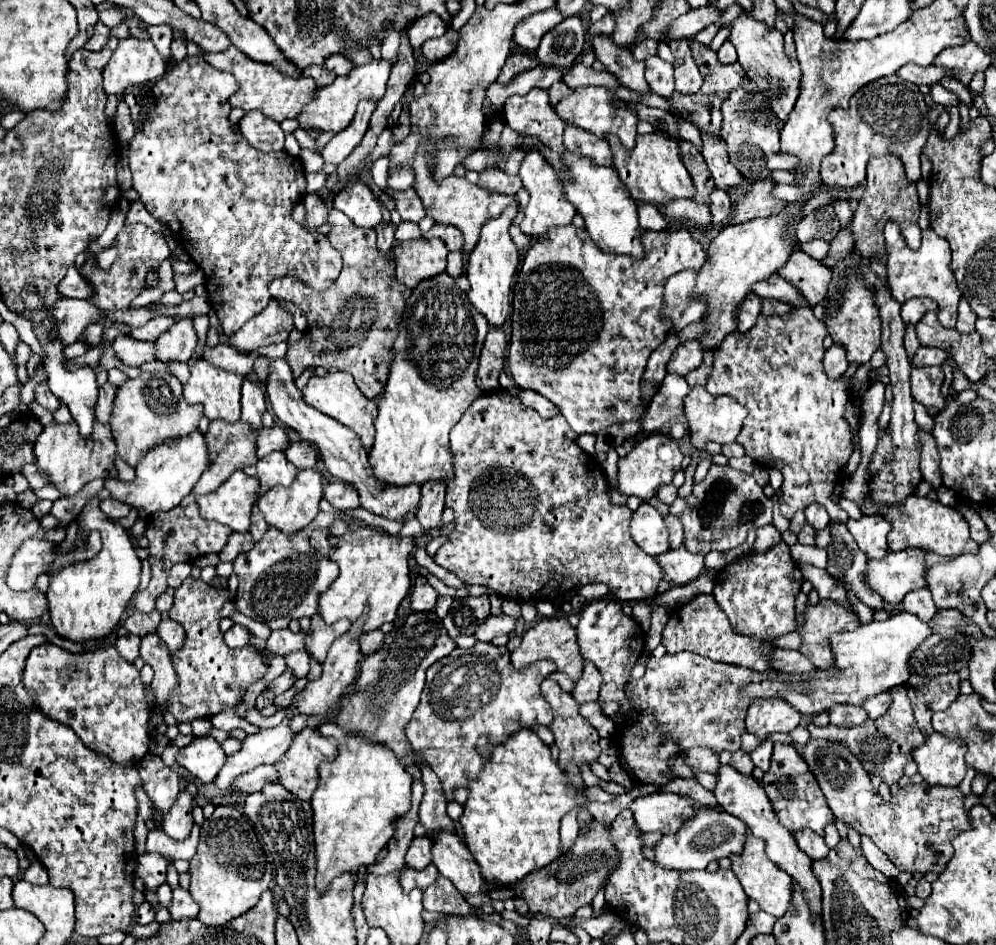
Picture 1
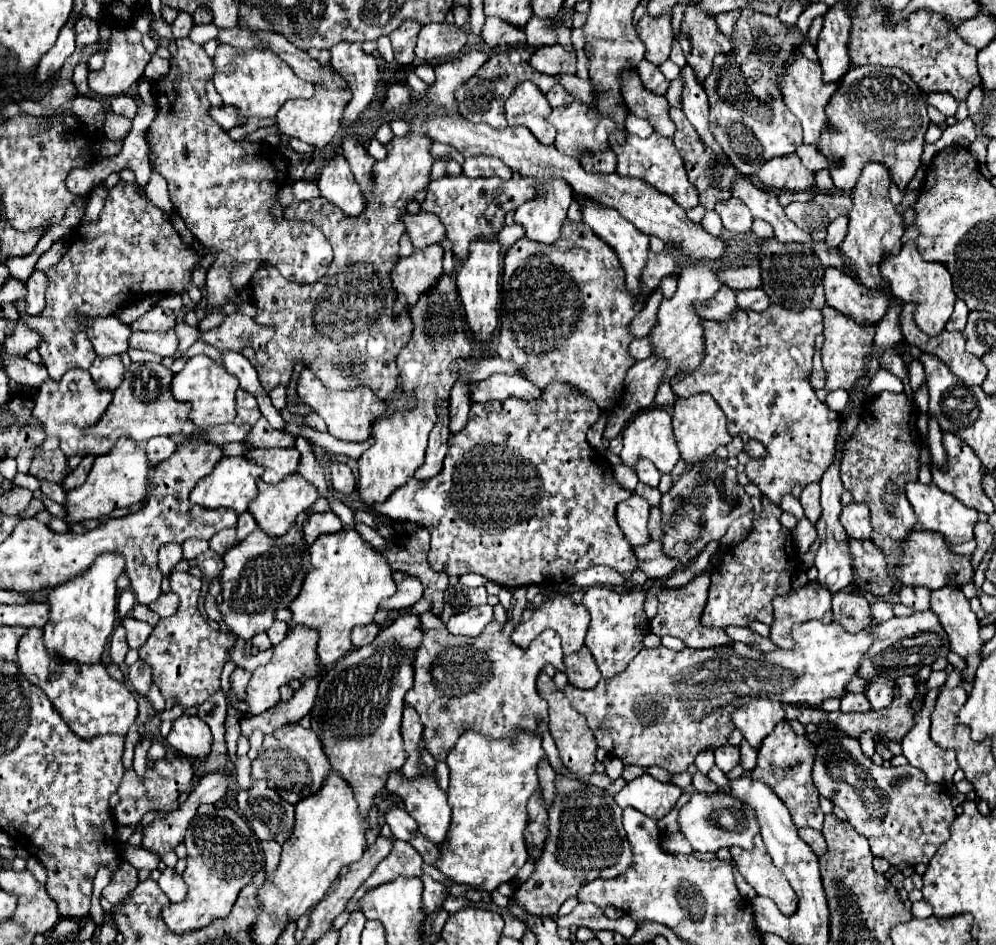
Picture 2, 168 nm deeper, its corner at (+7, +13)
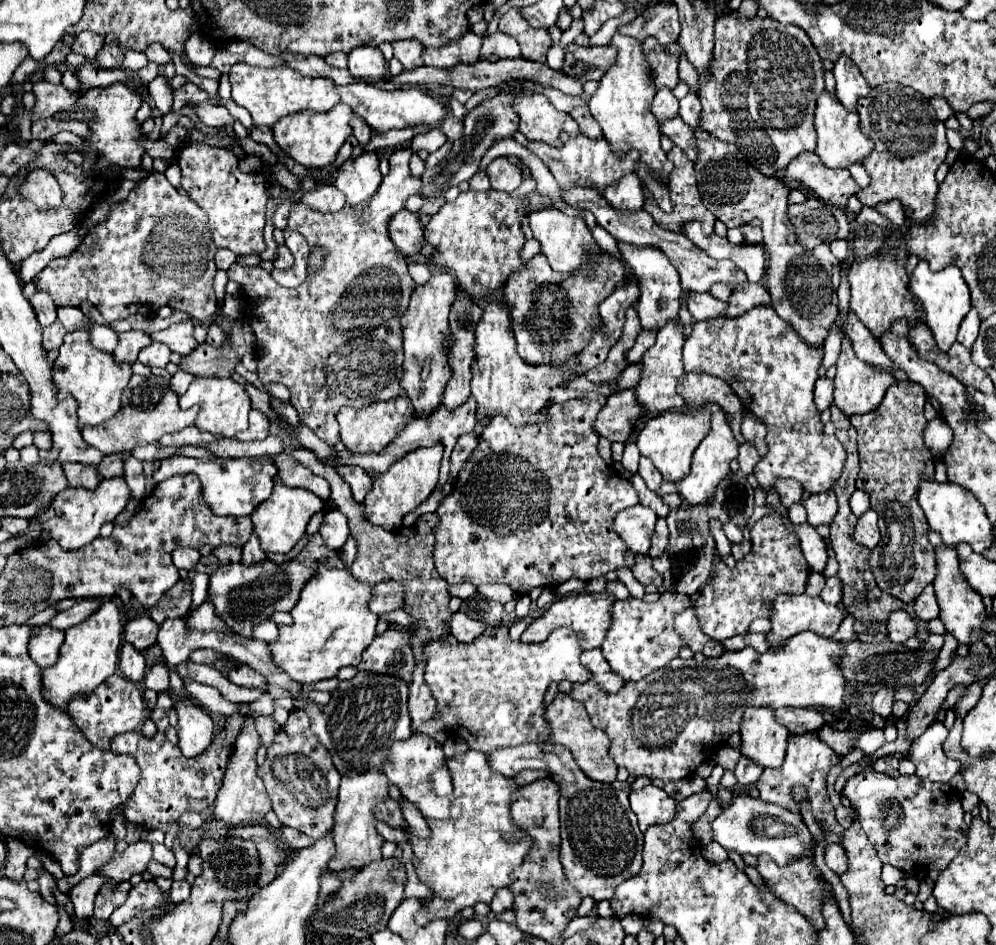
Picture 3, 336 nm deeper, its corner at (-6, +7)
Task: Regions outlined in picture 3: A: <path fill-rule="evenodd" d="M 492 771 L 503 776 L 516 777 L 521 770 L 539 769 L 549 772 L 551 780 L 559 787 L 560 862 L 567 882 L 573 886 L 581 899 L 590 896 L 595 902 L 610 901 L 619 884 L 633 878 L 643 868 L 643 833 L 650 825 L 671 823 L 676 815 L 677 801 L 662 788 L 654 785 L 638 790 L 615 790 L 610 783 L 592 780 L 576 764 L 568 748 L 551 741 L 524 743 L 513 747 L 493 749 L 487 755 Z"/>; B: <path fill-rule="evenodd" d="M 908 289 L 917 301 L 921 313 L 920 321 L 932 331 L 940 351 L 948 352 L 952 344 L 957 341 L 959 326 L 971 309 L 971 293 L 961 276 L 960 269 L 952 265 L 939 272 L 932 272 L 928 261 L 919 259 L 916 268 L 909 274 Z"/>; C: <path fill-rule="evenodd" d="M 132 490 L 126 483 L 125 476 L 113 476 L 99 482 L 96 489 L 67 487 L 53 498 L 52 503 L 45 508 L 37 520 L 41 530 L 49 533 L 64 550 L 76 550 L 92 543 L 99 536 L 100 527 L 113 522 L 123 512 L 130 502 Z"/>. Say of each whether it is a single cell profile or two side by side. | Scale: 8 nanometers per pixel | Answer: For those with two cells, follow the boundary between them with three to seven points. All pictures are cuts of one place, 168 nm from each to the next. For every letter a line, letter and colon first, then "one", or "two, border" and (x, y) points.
A: two, border (629, 791), (628, 800), (630, 808), (636, 816), (637, 826), (642, 833)
B: one
C: one

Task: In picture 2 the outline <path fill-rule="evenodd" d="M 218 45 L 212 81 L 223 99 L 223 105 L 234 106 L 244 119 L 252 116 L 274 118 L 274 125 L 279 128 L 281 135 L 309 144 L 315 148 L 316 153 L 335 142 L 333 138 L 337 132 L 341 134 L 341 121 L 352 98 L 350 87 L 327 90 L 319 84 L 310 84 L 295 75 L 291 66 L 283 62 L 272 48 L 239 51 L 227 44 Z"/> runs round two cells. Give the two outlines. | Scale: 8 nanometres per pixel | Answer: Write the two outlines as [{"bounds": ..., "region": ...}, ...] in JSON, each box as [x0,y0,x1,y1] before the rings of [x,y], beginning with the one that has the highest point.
[{"bounds":[212,44,315,119],"region":[[[218,44],[214,57],[215,72],[212,81],[218,94],[223,99],[223,105],[234,106],[241,118],[248,119],[252,116],[263,119],[273,119],[281,106],[290,100],[308,99],[315,95],[315,85],[300,76],[295,75],[291,66],[283,62],[272,48],[264,50],[239,51],[227,44]]]},{"bounds":[274,85,352,152],"region":[[[315,85],[315,95],[308,99],[290,100],[281,106],[274,117],[274,125],[279,132],[289,138],[296,138],[305,144],[315,148],[315,152],[322,151],[326,146],[335,142],[335,134],[341,134],[341,121],[345,108],[351,101],[352,93],[350,87],[341,90],[327,90],[324,86]]]}]

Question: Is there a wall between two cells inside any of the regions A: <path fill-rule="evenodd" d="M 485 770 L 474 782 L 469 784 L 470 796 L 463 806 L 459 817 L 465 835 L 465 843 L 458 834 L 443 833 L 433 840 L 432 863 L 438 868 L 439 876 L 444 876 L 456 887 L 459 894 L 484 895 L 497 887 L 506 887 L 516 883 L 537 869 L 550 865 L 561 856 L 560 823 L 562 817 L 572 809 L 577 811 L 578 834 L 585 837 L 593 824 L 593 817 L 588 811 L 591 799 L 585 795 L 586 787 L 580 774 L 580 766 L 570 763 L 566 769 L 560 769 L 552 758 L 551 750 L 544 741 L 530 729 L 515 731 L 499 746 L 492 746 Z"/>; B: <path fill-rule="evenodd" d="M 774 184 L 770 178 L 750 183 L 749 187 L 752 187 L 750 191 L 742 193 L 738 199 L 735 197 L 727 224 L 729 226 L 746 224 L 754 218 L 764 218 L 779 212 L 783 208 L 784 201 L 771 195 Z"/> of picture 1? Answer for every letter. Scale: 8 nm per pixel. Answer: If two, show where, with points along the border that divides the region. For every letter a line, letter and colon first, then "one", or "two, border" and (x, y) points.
A: two, border (465, 843), (479, 866), (485, 891)
B: one

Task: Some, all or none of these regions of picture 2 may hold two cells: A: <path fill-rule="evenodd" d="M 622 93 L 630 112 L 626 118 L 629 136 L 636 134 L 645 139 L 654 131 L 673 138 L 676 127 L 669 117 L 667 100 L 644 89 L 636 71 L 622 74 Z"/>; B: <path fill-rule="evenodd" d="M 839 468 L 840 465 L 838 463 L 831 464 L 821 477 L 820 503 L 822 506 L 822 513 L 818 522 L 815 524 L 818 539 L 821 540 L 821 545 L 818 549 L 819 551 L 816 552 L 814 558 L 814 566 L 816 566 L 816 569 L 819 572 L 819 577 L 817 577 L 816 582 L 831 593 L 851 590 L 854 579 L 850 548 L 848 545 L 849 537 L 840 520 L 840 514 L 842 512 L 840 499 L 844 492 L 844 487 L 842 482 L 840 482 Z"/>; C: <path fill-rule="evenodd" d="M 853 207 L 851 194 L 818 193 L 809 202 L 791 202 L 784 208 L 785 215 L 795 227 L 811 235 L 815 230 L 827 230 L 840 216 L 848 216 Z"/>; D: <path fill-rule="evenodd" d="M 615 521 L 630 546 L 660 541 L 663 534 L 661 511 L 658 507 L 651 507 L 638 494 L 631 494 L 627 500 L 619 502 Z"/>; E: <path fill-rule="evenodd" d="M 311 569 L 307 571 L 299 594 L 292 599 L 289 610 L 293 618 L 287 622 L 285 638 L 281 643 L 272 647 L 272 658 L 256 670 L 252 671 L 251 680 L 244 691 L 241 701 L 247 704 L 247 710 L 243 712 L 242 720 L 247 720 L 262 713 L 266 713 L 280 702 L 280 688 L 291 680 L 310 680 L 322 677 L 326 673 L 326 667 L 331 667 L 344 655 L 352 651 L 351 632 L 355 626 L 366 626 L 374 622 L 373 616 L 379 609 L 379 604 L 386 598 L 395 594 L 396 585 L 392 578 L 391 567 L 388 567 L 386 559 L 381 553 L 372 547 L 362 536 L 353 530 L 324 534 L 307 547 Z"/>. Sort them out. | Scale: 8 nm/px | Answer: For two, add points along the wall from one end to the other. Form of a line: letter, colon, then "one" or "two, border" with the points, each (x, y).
A: two, border (630, 113), (645, 120), (653, 130)
B: one
C: one
D: two, border (651, 507), (647, 521), (647, 531), (650, 540)
E: two, border (288, 632), (299, 624), (314, 631), (316, 633), (315, 656), (317, 662), (324, 668)

